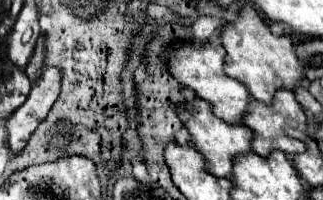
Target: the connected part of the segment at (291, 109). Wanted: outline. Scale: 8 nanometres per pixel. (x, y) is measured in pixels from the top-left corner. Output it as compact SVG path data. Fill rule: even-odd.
M279 89L279 93L275 93L275 101L271 101L271 105L265 105L261 101L251 99L247 105L247 113L243 113L243 123L251 131L255 131L255 141L251 147L257 155L265 157L267 153L271 153L271 149L281 149L281 151L291 153L291 155L305 151L305 145L301 141L287 137L283 131L283 127L305 127L305 123L307 123L301 105L295 101L293 93L287 89Z

